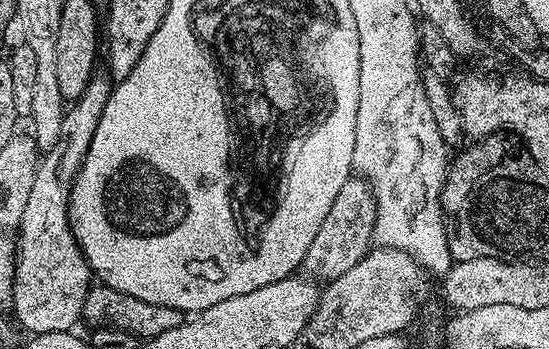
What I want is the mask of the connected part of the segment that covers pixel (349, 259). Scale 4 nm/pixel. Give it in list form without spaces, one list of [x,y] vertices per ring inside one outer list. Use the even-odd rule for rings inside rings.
[[[352,175],[345,187],[341,187],[333,207],[329,207],[329,215],[325,215],[321,231],[317,231],[313,243],[309,243],[309,251],[301,266],[302,272],[308,278],[326,283],[345,275],[349,267],[357,267],[357,263],[372,248],[376,219],[377,207],[371,186],[362,176]]]

